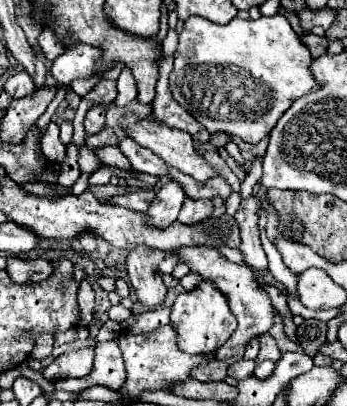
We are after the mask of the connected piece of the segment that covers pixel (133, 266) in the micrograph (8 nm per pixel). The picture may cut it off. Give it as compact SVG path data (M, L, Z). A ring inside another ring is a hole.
M130 249L126 259L126 269L130 277L130 285L136 289L138 299L146 307L158 307L166 297L166 285L158 273L158 265L164 259L164 251L160 249Z

